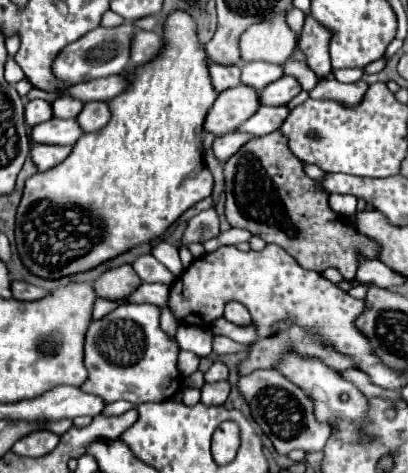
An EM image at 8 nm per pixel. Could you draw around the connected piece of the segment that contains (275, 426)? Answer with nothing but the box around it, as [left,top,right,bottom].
[238,370,330,454]

